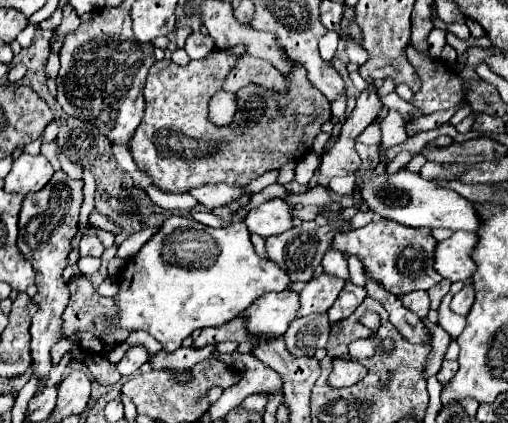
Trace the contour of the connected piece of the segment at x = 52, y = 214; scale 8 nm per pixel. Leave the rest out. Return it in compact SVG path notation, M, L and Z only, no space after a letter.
M57 170L53 178L37 192L25 196L21 214L19 214L19 238L17 248L19 252L33 264L35 268L35 284L39 288L33 302L39 304L39 312L31 322L31 358L33 358L33 372L39 374L39 386L35 394L41 394L45 388L47 376L53 368L51 364L51 348L63 340L63 308L69 302L69 288L63 280L63 270L67 266L71 240L77 234L79 210L83 204L83 180L69 178L63 170Z

